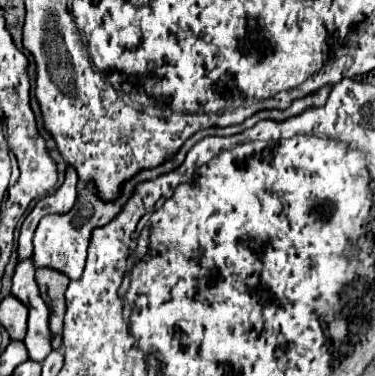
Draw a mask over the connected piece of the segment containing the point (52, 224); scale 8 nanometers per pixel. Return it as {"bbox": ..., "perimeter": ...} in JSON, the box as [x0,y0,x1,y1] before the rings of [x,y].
{"bbox":[34,86,332,280],"perimeter":[[[324,86],[324,88],[320,88],[318,92],[308,94],[306,98],[294,100],[286,110],[260,110],[260,112],[256,112],[254,116],[246,118],[242,124],[234,124],[234,126],[226,126],[226,128],[212,126],[212,128],[206,128],[206,130],[196,132],[190,140],[186,140],[186,144],[184,144],[170,160],[166,160],[166,162],[160,164],[160,166],[154,166],[154,168],[148,168],[148,170],[140,170],[134,178],[130,178],[128,182],[124,182],[122,188],[120,188],[120,196],[118,196],[116,200],[112,200],[112,202],[104,202],[102,198],[98,198],[96,184],[94,184],[94,182],[86,182],[84,186],[80,186],[80,190],[78,190],[78,200],[76,200],[76,204],[74,204],[74,208],[72,208],[70,212],[66,212],[66,214],[48,214],[48,216],[44,216],[44,220],[38,224],[36,234],[34,234],[34,262],[36,262],[36,268],[50,266],[50,268],[60,270],[62,274],[66,274],[70,280],[78,280],[78,278],[82,276],[82,272],[84,272],[86,252],[88,252],[92,228],[108,224],[108,222],[120,212],[120,208],[126,204],[126,200],[132,196],[132,190],[134,190],[134,186],[136,186],[138,182],[152,180],[152,178],[160,176],[160,174],[166,174],[166,172],[178,168],[178,166],[182,164],[186,152],[188,152],[196,142],[200,142],[204,136],[232,136],[232,134],[238,134],[238,132],[242,132],[242,130],[246,130],[246,128],[252,128],[256,122],[266,120],[266,118],[272,118],[272,120],[286,120],[286,118],[290,118],[290,116],[294,116],[294,114],[306,110],[308,106],[322,106],[322,104],[326,102],[330,90],[332,90],[332,86]]]}

